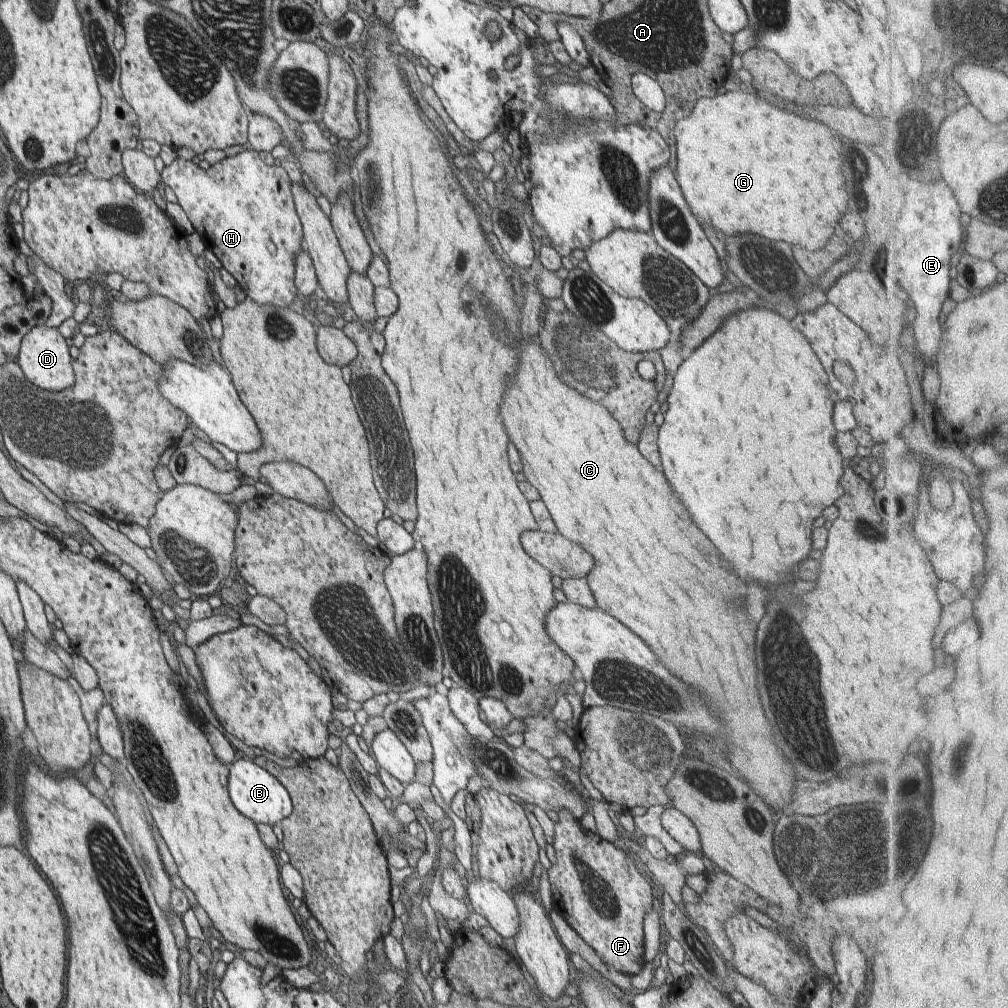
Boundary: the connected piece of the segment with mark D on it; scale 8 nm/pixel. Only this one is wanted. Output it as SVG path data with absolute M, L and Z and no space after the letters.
M38 325L23 336L15 366L24 370L34 388L64 390L75 381L74 360L68 350L66 339L62 337L58 327Z

